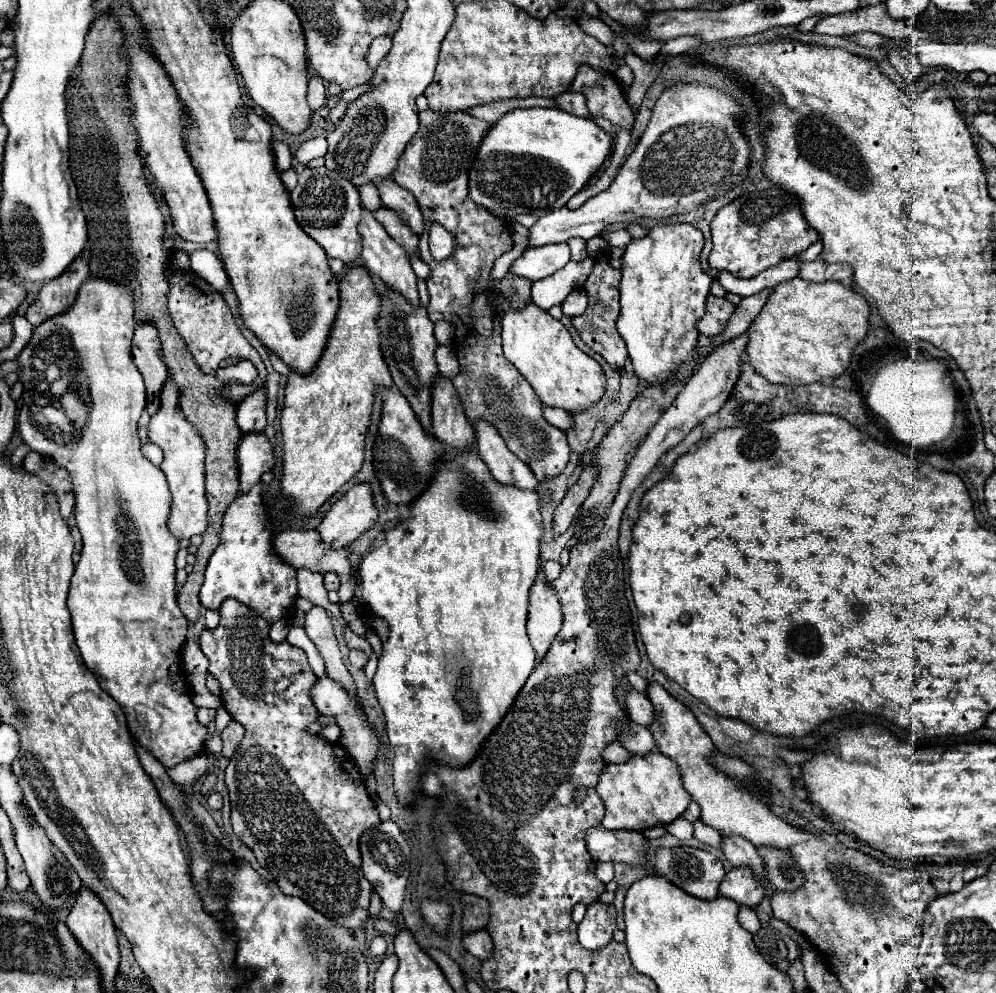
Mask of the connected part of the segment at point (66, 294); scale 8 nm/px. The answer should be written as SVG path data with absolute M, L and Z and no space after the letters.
M79 256L75 264L71 264L59 278L47 282L39 290L37 300L29 304L25 318L33 326L39 326L45 318L65 312L75 302L77 290L87 278L89 278L89 262L85 260L85 256Z

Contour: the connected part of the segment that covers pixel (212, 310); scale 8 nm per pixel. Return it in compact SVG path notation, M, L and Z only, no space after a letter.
M171 270L169 312L171 312L175 328L185 338L191 356L195 356L195 362L203 368L203 372L215 374L219 368L219 360L223 360L227 356L241 356L241 358L251 360L259 372L259 376L255 380L255 388L265 384L267 370L265 370L265 364L263 364L259 352L253 350L253 346L243 338L243 334L237 328L233 314L231 314L229 306L225 304L223 296L215 294L205 280L197 278L195 274L185 274L185 272L181 274L181 272Z

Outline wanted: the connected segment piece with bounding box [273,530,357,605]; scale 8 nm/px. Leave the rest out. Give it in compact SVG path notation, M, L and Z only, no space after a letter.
M285 530L285 532L279 532L273 536L273 550L275 554L289 566L293 566L295 570L311 570L311 572L319 572L319 574L327 574L327 572L335 572L339 578L341 578L341 588L339 588L339 605L347 604L351 602L353 598L353 590L355 590L355 570L351 568L349 560L347 560L347 548L341 548L339 552L331 552L329 548L323 548L319 544L319 538L317 538L317 532L311 530L311 532L299 532L299 530Z

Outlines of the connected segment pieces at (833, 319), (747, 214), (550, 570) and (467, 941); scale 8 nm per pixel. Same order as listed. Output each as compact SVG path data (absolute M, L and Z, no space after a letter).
M803 278L781 282L773 288L759 316L753 320L753 324L747 330L747 338L749 338L745 346L747 362L765 380L775 384L803 386L803 384L819 382L823 378L835 378L845 372L851 360L853 348L865 338L867 316L869 316L869 304L865 302L865 298L859 296L855 290L843 286L841 282L831 282L831 280L805 282Z
M781 188L743 194L735 202L723 206L711 222L711 234L713 250L709 254L709 266L727 270L739 278L753 278L759 272L777 266L781 260L797 256L819 240L817 230L811 228L799 212L799 200L785 194Z
M545 560L541 564L541 568L543 568L543 574L545 574L547 582L553 582L559 576L559 572L561 572L561 566L557 562L551 562L551 560Z
M485 930L479 932L471 932L463 936L463 946L469 954L477 956L479 960L485 960L485 956L489 956L493 952L493 942L491 936Z

